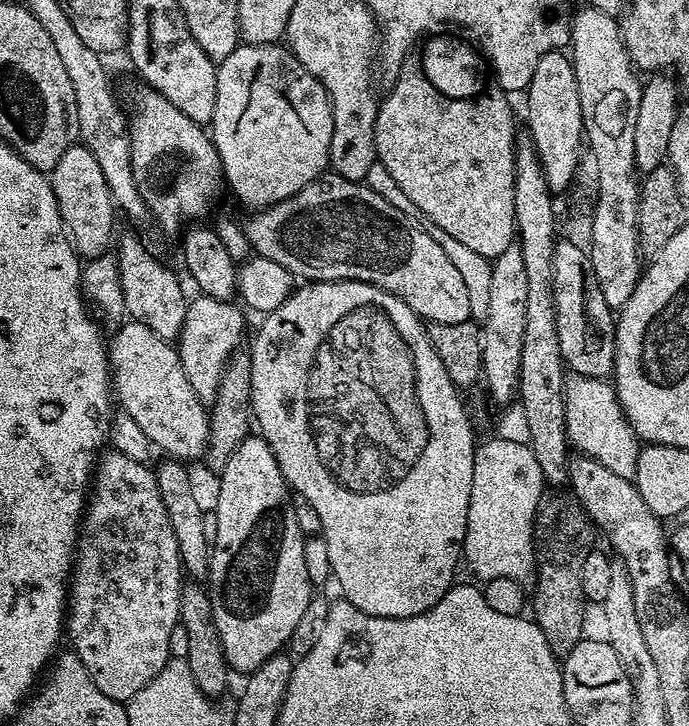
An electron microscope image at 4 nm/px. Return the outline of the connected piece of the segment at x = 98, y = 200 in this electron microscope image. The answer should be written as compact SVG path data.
M77 142L72 145L70 150L66 150L66 154L62 154L62 158L58 158L58 166L52 168L50 179L54 198L58 198L58 210L64 223L64 231L68 233L68 238L76 250L76 255L85 261L109 255L114 244L112 235L116 232L118 209L115 202L112 201L110 186L106 186L106 174L102 174L102 166L98 166L98 158L94 158L94 154L90 149L84 147L83 143Z

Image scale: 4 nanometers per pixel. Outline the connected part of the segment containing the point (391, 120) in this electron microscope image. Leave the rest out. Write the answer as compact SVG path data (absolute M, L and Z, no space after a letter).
M409 54L395 73L396 85L388 97L379 101L376 109L374 142L376 158L398 182L398 187L409 196L422 214L442 226L446 234L470 246L477 254L495 258L502 254L517 237L514 186L516 185L516 120L512 117L509 93L492 86L470 100L448 98L437 90L433 78L424 73L425 61Z

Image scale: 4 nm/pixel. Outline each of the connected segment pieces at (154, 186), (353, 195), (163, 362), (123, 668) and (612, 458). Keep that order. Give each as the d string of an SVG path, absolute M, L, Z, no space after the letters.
M139 87L132 92L133 112L130 112L128 126L128 137L132 139L134 182L138 182L138 190L146 202L151 219L156 219L166 231L179 233L185 226L203 221L200 220L203 216L211 214L220 191L226 188L224 167L218 158L218 150L212 144L211 135L201 125L186 118L186 114L182 114L178 106L166 102L166 98L162 98L162 94L154 89Z
M328 170L317 180L311 180L305 188L298 190L298 194L294 194L277 204L271 204L269 208L253 211L249 216L252 217L249 218L248 222L246 221L243 227L244 232L248 235L251 251L257 256L264 256L273 262L278 262L279 266L284 266L301 281L357 280L358 282L366 282L370 286L378 286L382 290L402 298L402 302L406 302L406 306L410 306L410 310L417 312L420 319L428 324L457 324L473 319L470 294L466 294L466 282L462 282L462 274L458 274L458 270L451 264L450 258L446 258L446 250L442 250L442 246L438 246L438 242L434 242L434 238L430 238L430 234L426 234L418 226L414 226L414 222L410 222L410 218L406 218L401 212L394 210L394 206L390 206L390 202L386 202L386 198L374 194L374 190L370 190L367 183L359 180L347 180L339 176L338 173Z
M129 319L121 323L115 329L112 336L112 344L107 345L108 366L112 374L112 385L114 387L114 396L118 401L119 407L134 422L138 422L138 430L150 438L150 442L160 451L165 453L165 457L189 462L205 455L208 450L208 418L209 409L190 390L190 382L186 382L186 370L182 370L180 354L175 343L164 340L159 337L154 330L146 325L142 325L137 320Z
M115 450L105 451L96 461L90 492L91 495L86 500L76 541L74 567L70 577L70 595L66 601L66 636L67 639L72 639L71 651L76 653L82 666L86 666L86 674L90 674L90 678L94 678L94 686L98 686L98 690L102 690L102 694L106 694L106 698L127 702L132 699L134 694L138 694L138 690L142 690L142 686L146 686L146 682L150 682L150 678L154 678L168 665L170 634L174 626L180 623L180 595L186 583L186 573L180 563L178 538L174 538L174 526L170 526L166 506L162 506L160 501L156 473L148 464L134 462L134 458L126 458L126 454Z
M579 375L572 379L567 381L564 389L569 445L577 453L602 462L606 470L614 470L614 474L619 474L621 478L632 480L636 475L638 454L642 444L636 431L629 426L628 420L624 417L615 387L607 379L599 380Z

